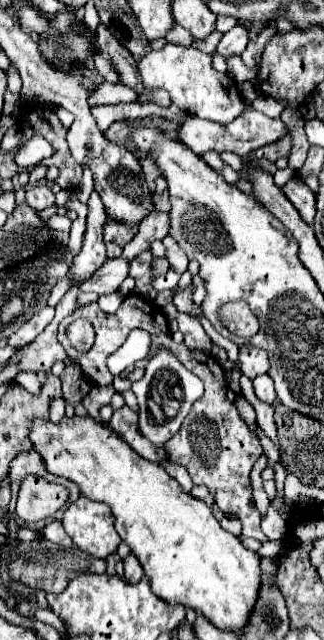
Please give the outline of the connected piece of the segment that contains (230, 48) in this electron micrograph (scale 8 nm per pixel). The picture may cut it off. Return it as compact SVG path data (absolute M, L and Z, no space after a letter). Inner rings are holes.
M235 25L231 31L227 31L223 35L223 39L219 41L219 45L217 45L215 51L227 59L231 55L243 53L247 41L249 41L249 35L245 33L245 27L243 25Z

